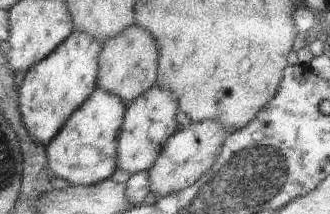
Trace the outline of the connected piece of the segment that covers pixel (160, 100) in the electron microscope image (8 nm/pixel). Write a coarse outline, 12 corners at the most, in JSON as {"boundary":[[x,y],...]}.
{"boundary":[[160,86],[127,105],[118,164],[155,166],[178,131],[178,98]]}

